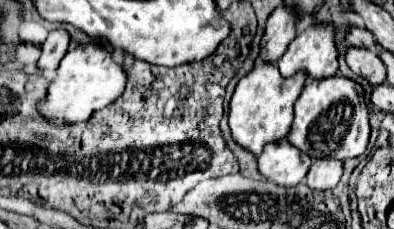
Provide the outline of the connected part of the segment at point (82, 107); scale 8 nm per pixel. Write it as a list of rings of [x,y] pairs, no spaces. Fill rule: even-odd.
[[[106,41],[84,43],[68,49],[64,59],[60,61],[56,79],[48,87],[48,97],[40,105],[40,111],[50,121],[54,121],[56,125],[86,121],[96,109],[104,109],[108,103],[118,99],[118,95],[122,95],[128,73],[124,69],[124,63],[116,63],[110,49],[112,47]]]

